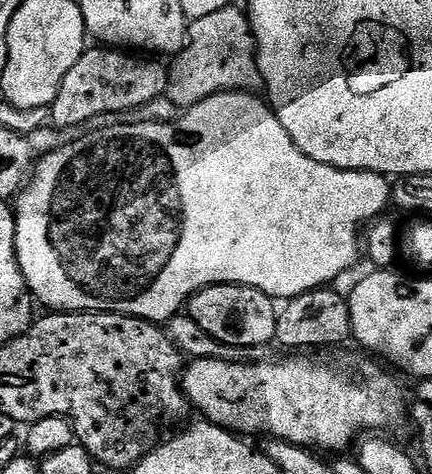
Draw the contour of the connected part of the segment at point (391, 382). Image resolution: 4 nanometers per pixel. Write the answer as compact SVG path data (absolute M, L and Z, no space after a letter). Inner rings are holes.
M285 355L285 358L283 358L282 361L256 361L256 359L250 359L247 361L220 361L217 357L198 357L196 359L190 360L188 362L187 368L184 370L183 388L185 390L185 396L189 398L190 406L192 406L192 408L194 410L198 409L198 411L201 412L203 416L205 416L202 418L204 418L204 420L206 422L208 422L208 424L219 425L219 426L221 426L221 428L229 430L229 432L234 435L246 435L245 433L265 433L264 436L266 438L277 437L281 441L286 441L287 443L295 443L296 445L304 445L306 447L312 447L314 450L317 450L317 451L322 451L321 449L326 449L327 452L333 453L332 455L337 455L337 454L340 454L342 451L348 450L345 448L347 448L349 444L350 444L349 445L349 448L350 448L350 446L352 446L354 444L354 442L356 442L358 440L358 438L360 438L362 436L362 434L364 434L366 431L389 431L389 430L385 430L385 429L397 429L400 427L401 424L404 423L404 421L407 421L407 418L410 416L410 413L411 413L411 405L410 405L410 402L407 400L407 393L406 393L406 397L405 397L405 389L403 386L401 386L400 379L402 380L402 378L400 376L397 376L398 378L392 377L392 375L388 373L388 371L390 372L390 370L388 368L385 368L386 370L380 369L379 366L372 365L371 362L365 361L362 363L361 366L358 367L357 374L355 374L354 377L348 377L347 374L340 373L339 370L332 369L331 366L324 365L323 362L316 361L316 359L313 357L316 357L316 356L313 356L313 355Z

